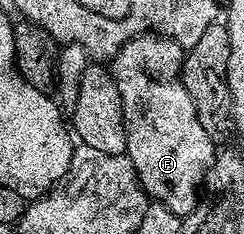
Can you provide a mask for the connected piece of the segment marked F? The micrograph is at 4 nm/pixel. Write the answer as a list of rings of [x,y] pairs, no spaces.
[[[149,33],[128,42],[110,63],[110,70],[124,106],[128,160],[134,165],[138,181],[148,194],[149,200],[161,203],[163,207],[181,217],[190,214],[199,203],[204,178],[218,154],[217,144],[213,143],[210,137],[206,137],[206,129],[202,129],[198,121],[194,101],[190,101],[190,93],[186,93],[186,85],[180,76],[185,54],[185,48],[178,46],[174,40],[164,35]]]

